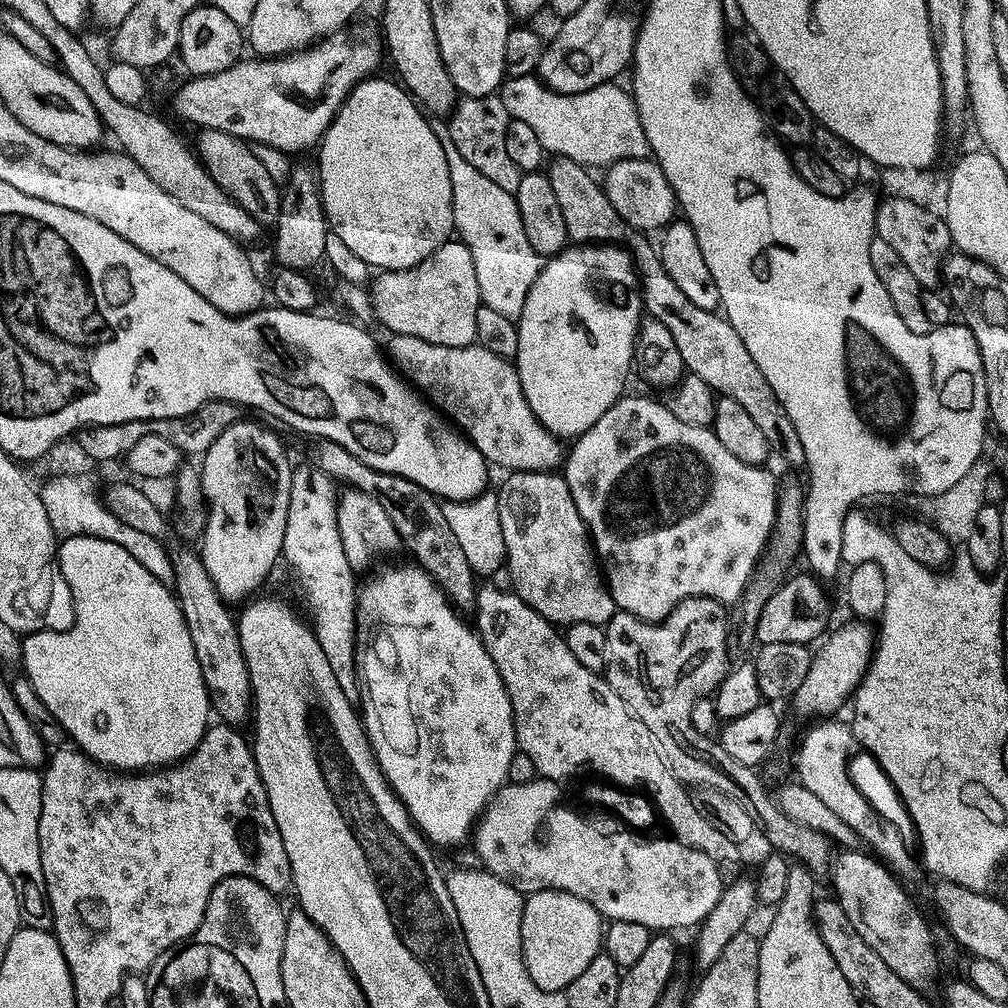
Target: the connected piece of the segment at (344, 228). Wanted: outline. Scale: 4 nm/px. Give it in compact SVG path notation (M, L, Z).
M380 79L365 80L349 93L348 100L341 106L336 120L324 135L318 148L318 153L320 152L318 183L324 197L324 213L328 215L331 235L342 238L342 242L346 242L346 246L350 246L350 250L354 250L354 254L358 254L358 258L362 258L362 262L366 262L369 268L373 270L385 268L385 273L391 274L404 272L407 268L417 268L422 262L426 262L426 258L433 256L443 244L449 243L456 232L456 219L452 205L452 183L450 182L450 166L446 162L446 150L442 150L442 142L438 142L429 117L399 83L391 84L388 80Z

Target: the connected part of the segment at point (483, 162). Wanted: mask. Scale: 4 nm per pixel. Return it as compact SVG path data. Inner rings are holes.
M499 95L461 99L452 109L447 121L450 138L454 138L458 154L462 154L462 158L466 158L466 162L470 162L474 170L479 170L485 178L490 178L490 182L515 194L518 186L522 186L525 173L516 165L516 160L508 149L508 124L510 125L510 117Z

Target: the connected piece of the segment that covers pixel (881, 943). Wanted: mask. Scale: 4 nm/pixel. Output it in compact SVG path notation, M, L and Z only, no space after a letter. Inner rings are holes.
M844 850L839 853L834 864L836 876L835 899L839 900L842 910L850 917L850 923L858 929L858 934L866 938L866 946L870 946L906 982L911 988L928 990L936 980L936 971L940 964L936 961L936 940L932 937L932 928L924 921L920 908L908 897L908 892L899 884L897 877L875 855L863 856L860 850Z

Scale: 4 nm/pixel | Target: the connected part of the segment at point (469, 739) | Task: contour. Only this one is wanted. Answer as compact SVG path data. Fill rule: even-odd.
M419 566L412 568L392 568L389 572L381 574L377 580L372 580L368 585L361 587L358 592L358 608L366 619L372 620L376 633L368 644L368 649L361 651L358 656L358 676L362 681L362 719L364 729L368 732L368 741L380 763L380 769L388 785L396 792L396 797L408 807L416 827L424 834L429 845L440 848L456 848L459 844L469 843L474 829L484 811L492 805L493 800L500 791L509 783L512 774L512 763L518 755L516 742L516 719L510 702L510 694L502 682L502 674L498 674L498 666L494 666L494 658L480 641L479 631L471 623L468 624L463 615L452 607L448 595L440 589L429 572Z

